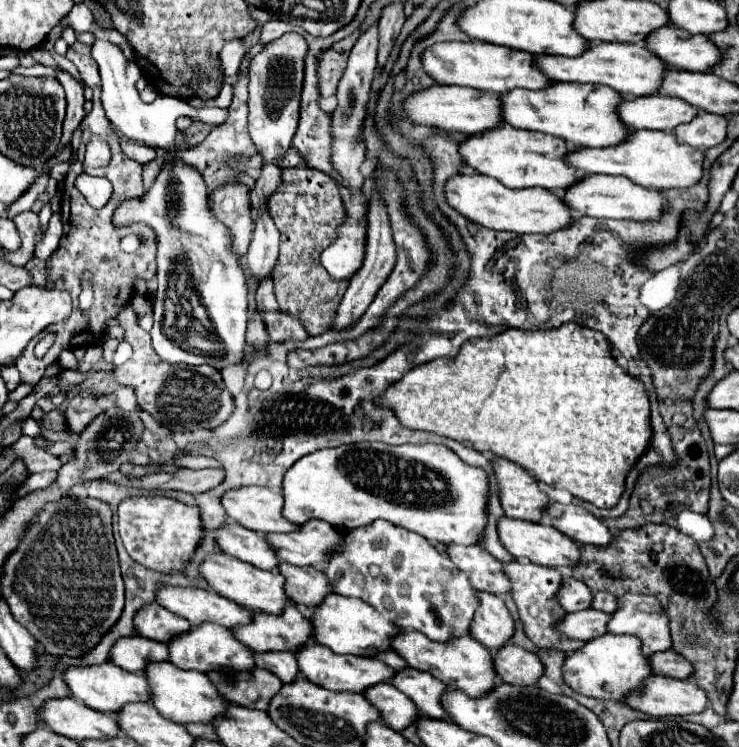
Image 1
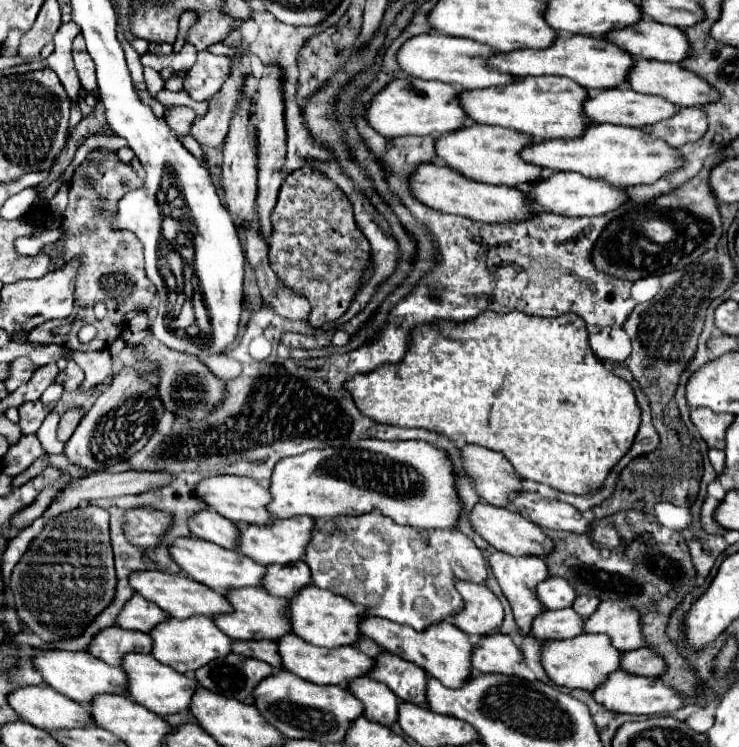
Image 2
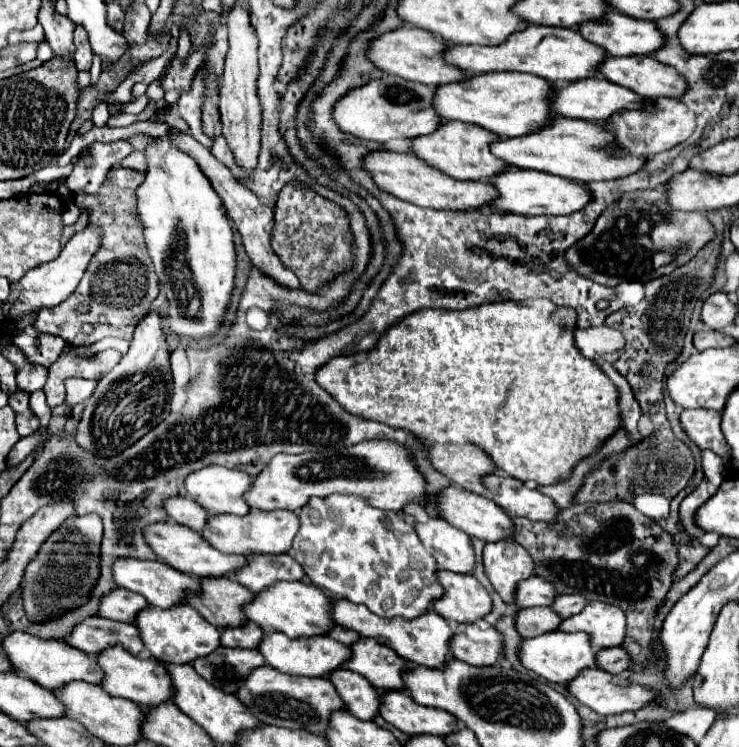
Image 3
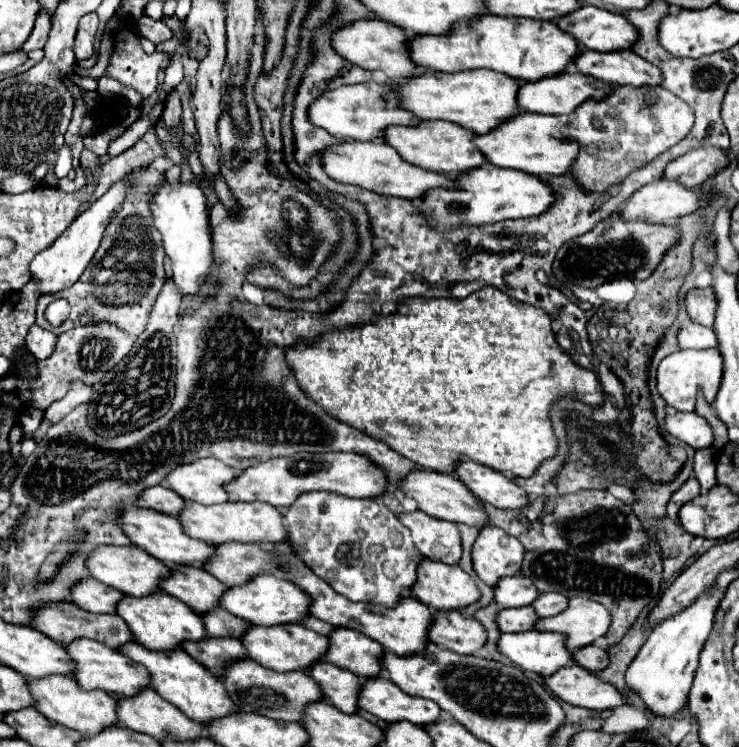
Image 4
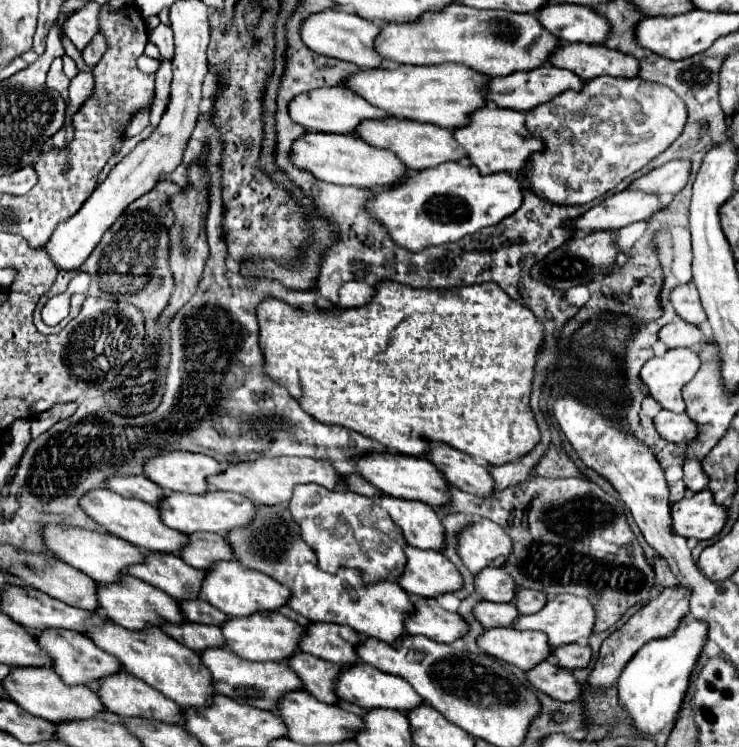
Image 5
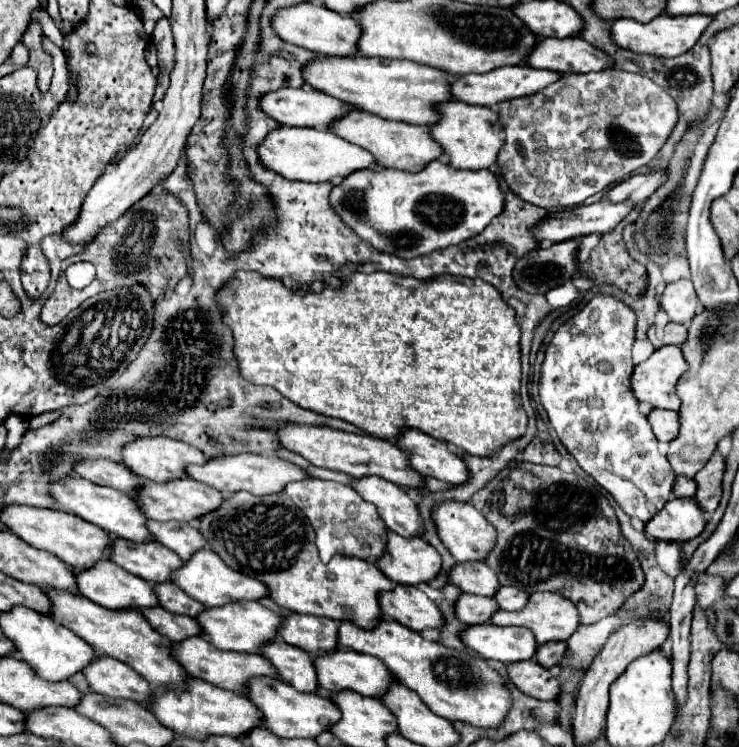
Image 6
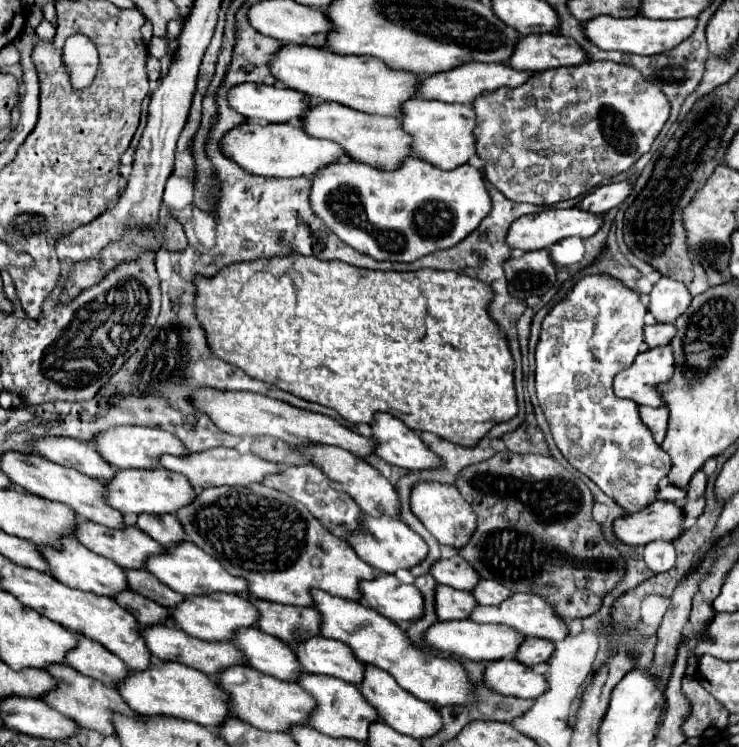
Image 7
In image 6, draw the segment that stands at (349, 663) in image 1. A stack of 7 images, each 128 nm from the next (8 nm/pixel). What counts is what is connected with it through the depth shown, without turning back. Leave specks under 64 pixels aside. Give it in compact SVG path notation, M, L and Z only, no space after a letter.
M240 600L216 608L204 608L198 616L196 622L204 634L204 638L214 644L220 650L234 650L234 652L258 652L262 642L268 642L276 638L276 630L282 622L282 616L274 614L272 610L260 606L258 602L252 600Z

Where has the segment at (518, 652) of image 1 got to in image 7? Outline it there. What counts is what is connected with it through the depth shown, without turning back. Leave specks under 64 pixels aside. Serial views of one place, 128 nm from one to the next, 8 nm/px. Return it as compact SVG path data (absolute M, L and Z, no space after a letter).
M378 574L374 580L360 580L360 602L378 614L400 622L422 616L422 594L412 584L402 584L392 574Z

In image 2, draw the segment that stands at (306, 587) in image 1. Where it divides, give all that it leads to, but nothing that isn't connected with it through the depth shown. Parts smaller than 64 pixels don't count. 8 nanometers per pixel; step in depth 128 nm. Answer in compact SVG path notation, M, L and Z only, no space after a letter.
M304 562L296 564L270 564L266 566L266 574L260 582L260 588L270 592L272 596L282 596L282 598L290 598L294 596L300 586L308 586L310 584L310 570Z

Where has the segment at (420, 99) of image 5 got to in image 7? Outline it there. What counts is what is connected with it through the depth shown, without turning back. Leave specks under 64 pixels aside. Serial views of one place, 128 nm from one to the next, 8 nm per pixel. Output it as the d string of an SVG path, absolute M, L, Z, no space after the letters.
M286 44L272 54L268 62L270 74L284 86L306 94L318 102L338 102L360 112L380 116L400 116L400 104L414 96L416 74L386 68L382 60L372 56L340 56L328 48Z

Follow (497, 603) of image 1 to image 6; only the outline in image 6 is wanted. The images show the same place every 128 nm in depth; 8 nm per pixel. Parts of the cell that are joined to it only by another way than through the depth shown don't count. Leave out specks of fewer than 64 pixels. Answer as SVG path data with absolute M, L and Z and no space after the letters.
M392 530L386 532L388 542L376 566L396 584L420 584L432 580L440 572L440 554L420 536L404 538Z

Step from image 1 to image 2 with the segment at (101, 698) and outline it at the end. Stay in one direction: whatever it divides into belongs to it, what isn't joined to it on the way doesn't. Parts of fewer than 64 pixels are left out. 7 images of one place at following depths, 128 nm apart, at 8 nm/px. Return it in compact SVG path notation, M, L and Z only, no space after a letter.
M34 650L34 668L40 672L44 682L56 692L88 704L96 694L126 694L126 676L118 666L108 666L88 652L68 652L68 650Z

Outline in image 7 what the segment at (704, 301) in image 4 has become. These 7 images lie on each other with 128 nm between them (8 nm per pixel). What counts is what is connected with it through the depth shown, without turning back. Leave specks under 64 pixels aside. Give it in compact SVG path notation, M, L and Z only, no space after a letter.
M660 278L648 294L648 312L654 314L658 322L674 322L690 304L692 294L688 288L672 278Z

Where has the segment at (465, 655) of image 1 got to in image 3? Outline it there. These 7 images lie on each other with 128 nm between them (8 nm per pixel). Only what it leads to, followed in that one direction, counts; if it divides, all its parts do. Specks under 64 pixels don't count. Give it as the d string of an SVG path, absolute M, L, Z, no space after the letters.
M334 598L332 600L332 620L342 628L350 628L350 630L358 632L360 636L368 636L368 638L378 640L380 644L392 648L400 658L410 660L414 664L422 664L428 668L440 668L440 664L444 664L444 660L450 658L448 640L452 634L452 626L434 610L424 612L412 620L406 620L402 616L380 618L374 612L370 612L368 608L364 608L362 604L352 604L348 600Z

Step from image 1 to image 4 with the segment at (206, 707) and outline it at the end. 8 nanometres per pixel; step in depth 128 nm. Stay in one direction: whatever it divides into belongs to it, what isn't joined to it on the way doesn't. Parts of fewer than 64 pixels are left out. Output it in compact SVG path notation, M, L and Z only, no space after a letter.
M80 638L80 640L72 640L70 644L66 644L66 652L74 662L74 672L72 678L76 680L76 684L82 690L106 690L114 696L130 696L136 694L138 690L148 686L148 672L142 664L132 662L130 658L122 656L120 652L96 642L96 640L88 640L88 638Z

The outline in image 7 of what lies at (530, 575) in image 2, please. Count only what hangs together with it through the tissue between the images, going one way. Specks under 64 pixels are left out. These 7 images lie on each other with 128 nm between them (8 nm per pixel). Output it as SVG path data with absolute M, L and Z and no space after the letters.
M418 482L416 486L412 486L410 506L412 506L412 512L416 514L416 518L426 526L426 530L440 544L460 548L460 544L464 544L464 540L468 540L472 528L476 528L474 526L476 524L476 514L472 512L470 504L466 504L466 500L460 496L456 486L452 486L452 484Z

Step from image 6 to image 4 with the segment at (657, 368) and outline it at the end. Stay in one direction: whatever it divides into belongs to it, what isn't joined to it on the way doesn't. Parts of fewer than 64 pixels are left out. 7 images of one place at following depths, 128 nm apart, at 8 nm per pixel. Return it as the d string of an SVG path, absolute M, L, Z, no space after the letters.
M678 350L658 364L656 388L668 406L678 412L694 412L698 386L706 390L706 400L712 402L722 378L722 356L718 350Z

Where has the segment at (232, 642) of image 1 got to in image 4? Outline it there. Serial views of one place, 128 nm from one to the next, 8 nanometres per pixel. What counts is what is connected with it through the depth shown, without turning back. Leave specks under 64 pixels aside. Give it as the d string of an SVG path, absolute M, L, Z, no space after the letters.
M154 592L142 598L122 596L122 600L116 604L116 614L128 624L136 642L150 650L172 650L180 648L180 640L200 640L200 636L206 636L200 616L196 616L190 606L164 592Z

